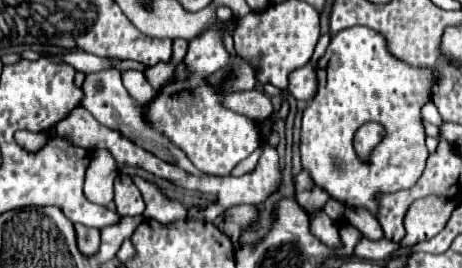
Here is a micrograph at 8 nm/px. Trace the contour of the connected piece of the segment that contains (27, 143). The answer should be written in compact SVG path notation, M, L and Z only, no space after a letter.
M18 131L16 133L16 141L26 147L28 151L36 151L38 147L42 147L42 143L46 143L48 135L46 133L32 133L32 131Z

